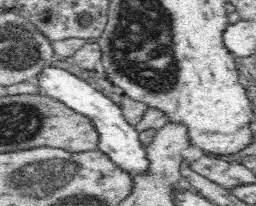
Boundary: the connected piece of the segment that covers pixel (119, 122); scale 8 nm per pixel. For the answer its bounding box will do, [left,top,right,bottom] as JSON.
[37,64,148,177]

